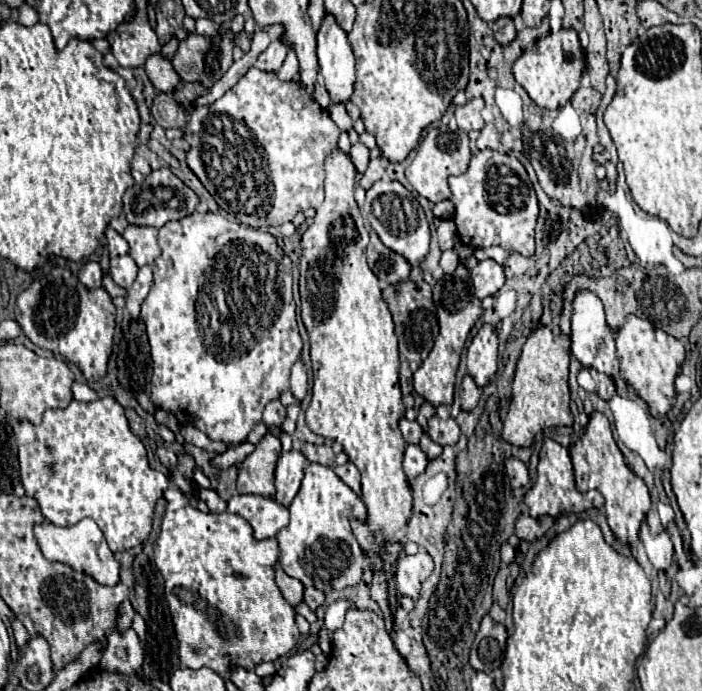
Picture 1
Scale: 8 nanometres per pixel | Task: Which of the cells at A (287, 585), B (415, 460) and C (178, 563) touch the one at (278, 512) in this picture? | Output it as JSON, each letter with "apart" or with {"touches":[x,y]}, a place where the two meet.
{"A":"apart","B":"apart","C":{"touches":[250,526]}}

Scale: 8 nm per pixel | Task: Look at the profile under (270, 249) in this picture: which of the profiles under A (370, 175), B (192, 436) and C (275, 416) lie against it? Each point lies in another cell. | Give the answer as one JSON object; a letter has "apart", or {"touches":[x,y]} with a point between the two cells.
{"A":"apart","B":{"touches":[206,434]},"C":{"touches":[265,406]}}

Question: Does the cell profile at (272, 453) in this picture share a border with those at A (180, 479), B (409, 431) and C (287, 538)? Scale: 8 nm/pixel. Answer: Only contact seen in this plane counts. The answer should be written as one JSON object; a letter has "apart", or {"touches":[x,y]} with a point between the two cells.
{"A":"apart","B":"apart","C":"apart"}

